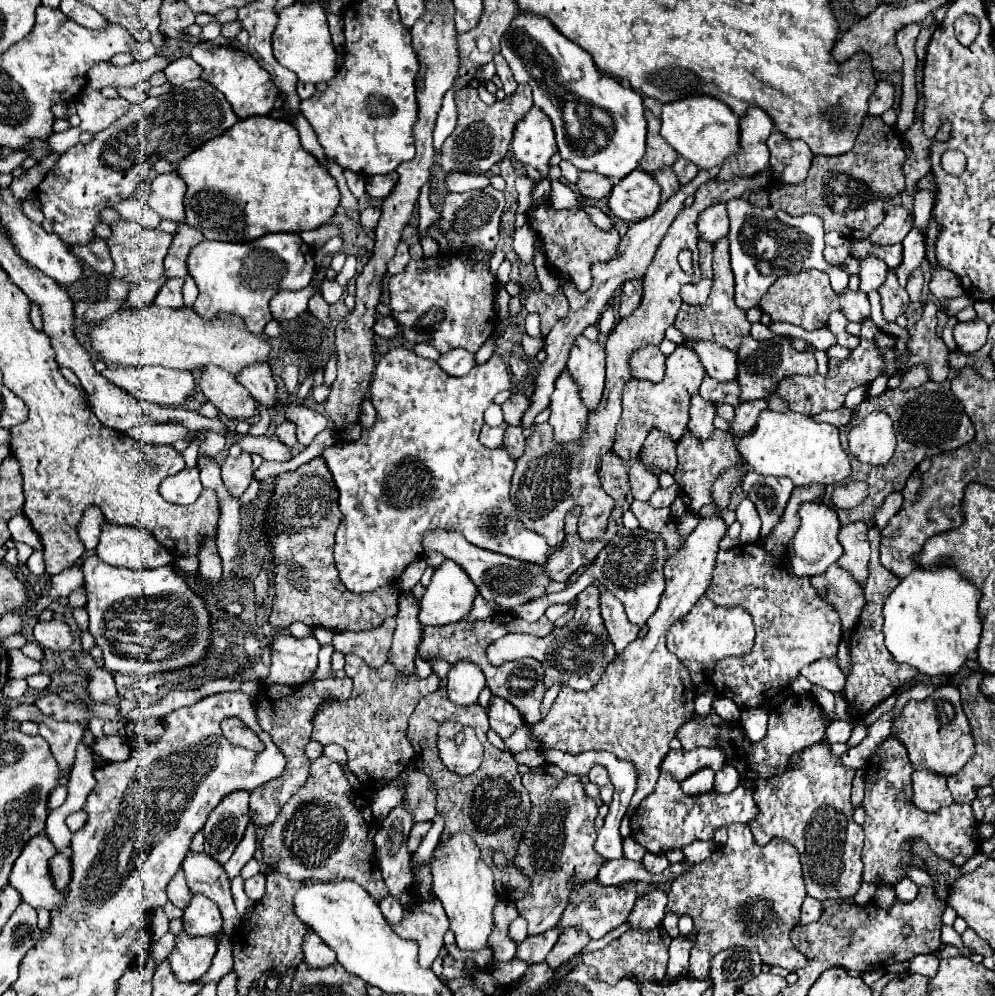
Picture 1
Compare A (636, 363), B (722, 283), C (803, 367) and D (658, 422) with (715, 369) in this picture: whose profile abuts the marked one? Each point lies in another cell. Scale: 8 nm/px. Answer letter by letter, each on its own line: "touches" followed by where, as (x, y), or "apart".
A: apart
B: touches (712, 342)
C: touches (738, 365)
D: touches (698, 356)

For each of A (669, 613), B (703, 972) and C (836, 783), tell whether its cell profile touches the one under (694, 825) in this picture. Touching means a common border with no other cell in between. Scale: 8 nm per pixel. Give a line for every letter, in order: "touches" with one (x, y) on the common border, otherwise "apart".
A: touches (648, 795)
B: touches (737, 822)
C: touches (755, 803)

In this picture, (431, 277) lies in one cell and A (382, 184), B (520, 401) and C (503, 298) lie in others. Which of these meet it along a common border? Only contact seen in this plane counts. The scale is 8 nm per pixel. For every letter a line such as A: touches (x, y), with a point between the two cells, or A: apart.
A: apart
B: apart
C: touches (494, 304)

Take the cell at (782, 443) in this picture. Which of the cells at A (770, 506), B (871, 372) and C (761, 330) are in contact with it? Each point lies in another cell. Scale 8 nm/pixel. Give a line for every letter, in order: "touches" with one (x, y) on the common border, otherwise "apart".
A: touches (772, 476)
B: touches (801, 413)
C: apart

